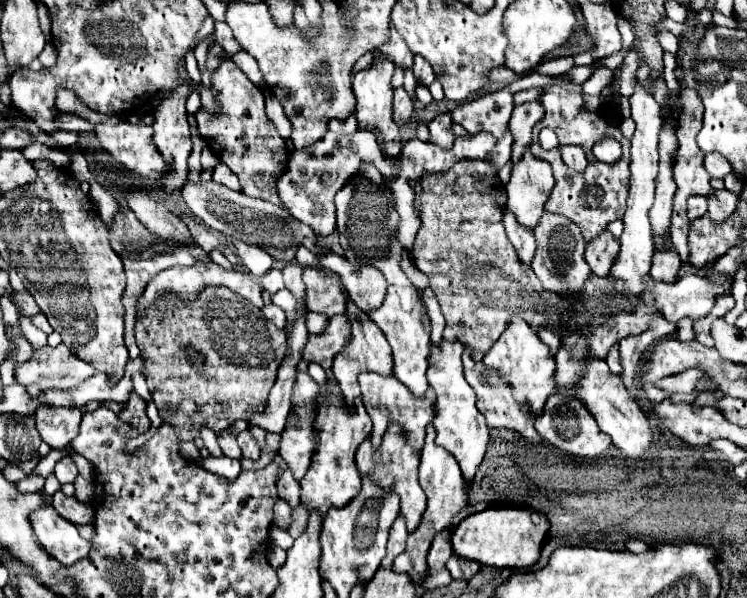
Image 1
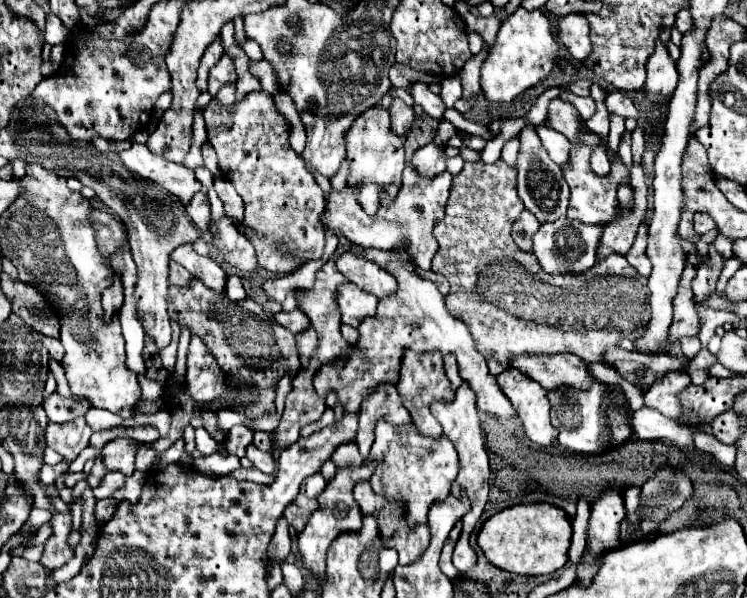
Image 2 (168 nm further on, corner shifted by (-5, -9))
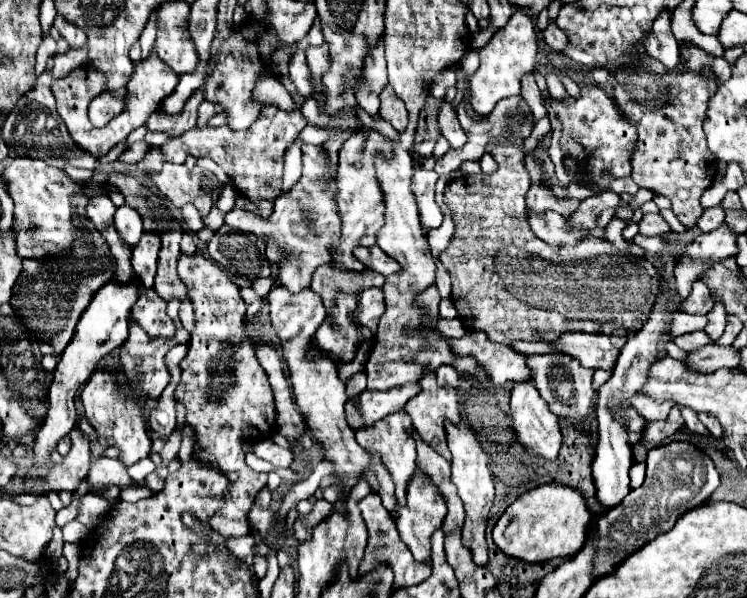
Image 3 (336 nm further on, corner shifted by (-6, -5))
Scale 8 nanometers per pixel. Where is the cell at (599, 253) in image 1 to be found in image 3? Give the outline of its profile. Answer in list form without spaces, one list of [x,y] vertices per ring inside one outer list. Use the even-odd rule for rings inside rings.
[[[649,213],[649,215],[643,215],[643,219],[639,221],[639,233],[641,235],[667,235],[671,233],[671,227],[661,215]]]

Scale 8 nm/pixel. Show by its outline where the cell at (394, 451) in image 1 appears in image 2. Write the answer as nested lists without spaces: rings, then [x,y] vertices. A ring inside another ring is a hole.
[[[362,479],[354,485],[354,499],[356,503],[360,503],[360,509],[362,513],[370,513],[370,515],[376,515],[380,519],[380,533],[382,533],[382,539],[386,543],[386,547],[392,547],[398,551],[400,555],[400,565],[408,565],[412,561],[416,561],[420,557],[420,553],[424,551],[424,547],[428,547],[428,541],[430,541],[430,527],[428,523],[418,523],[418,525],[410,525],[408,523],[408,517],[404,515],[404,507],[400,503],[392,503],[390,499],[386,499],[384,495],[376,495],[370,487],[370,481],[368,479]]]

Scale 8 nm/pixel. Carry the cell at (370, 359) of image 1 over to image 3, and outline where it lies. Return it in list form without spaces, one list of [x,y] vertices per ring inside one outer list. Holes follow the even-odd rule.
[[[397,411],[393,415],[387,415],[383,421],[373,423],[371,427],[361,427],[357,431],[357,443],[361,443],[361,447],[365,447],[369,451],[377,451],[381,455],[381,459],[385,459],[385,467],[395,481],[395,495],[401,505],[405,505],[407,485],[417,469],[417,463],[415,463],[417,453],[415,453],[415,441],[411,437],[411,429],[413,429],[413,425],[411,425],[409,415],[405,411]]]

